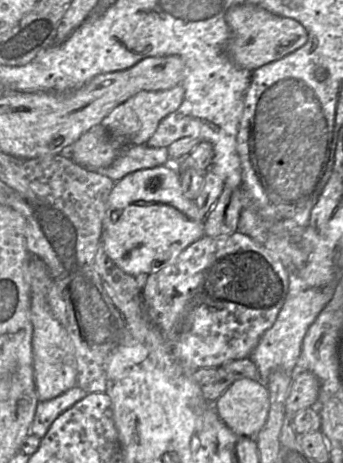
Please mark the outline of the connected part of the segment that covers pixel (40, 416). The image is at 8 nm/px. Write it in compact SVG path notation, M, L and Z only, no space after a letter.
M75 385L55 398L39 401L30 427L30 433L39 438L44 437L54 420L76 402L83 399L86 394L83 389Z

